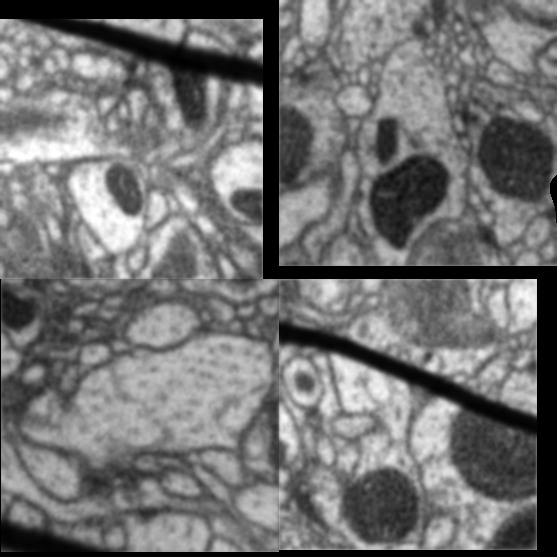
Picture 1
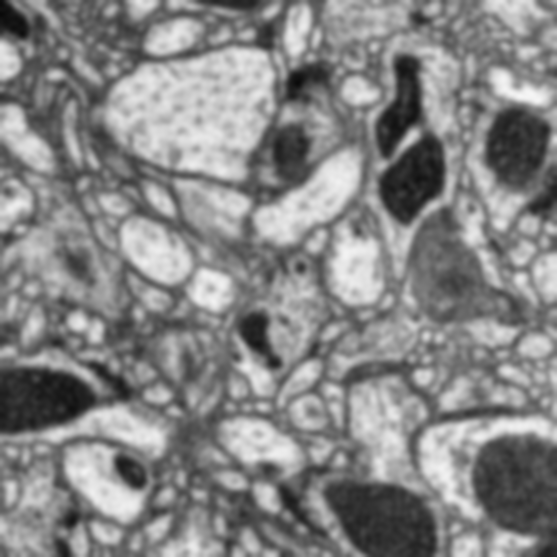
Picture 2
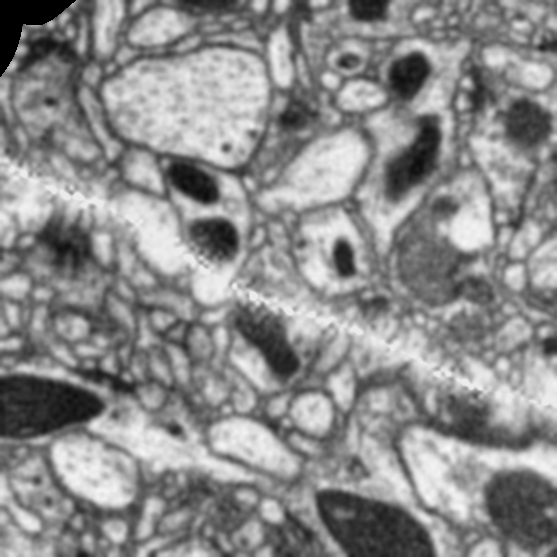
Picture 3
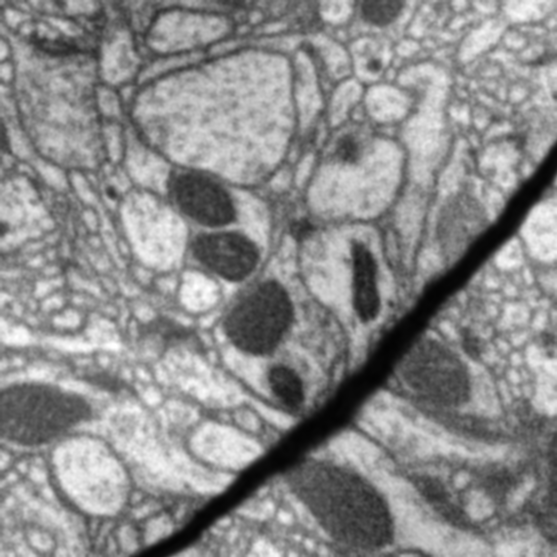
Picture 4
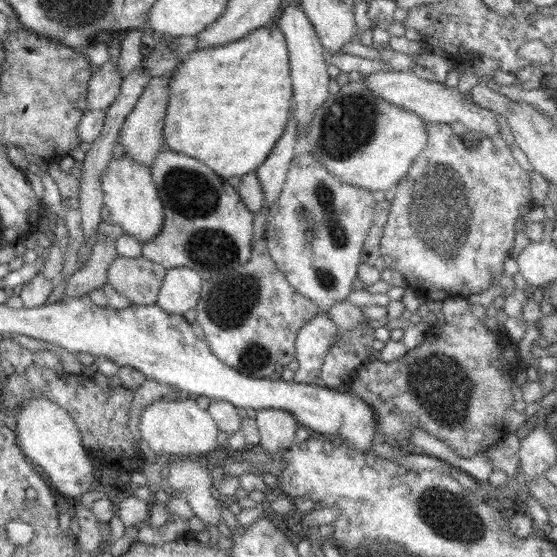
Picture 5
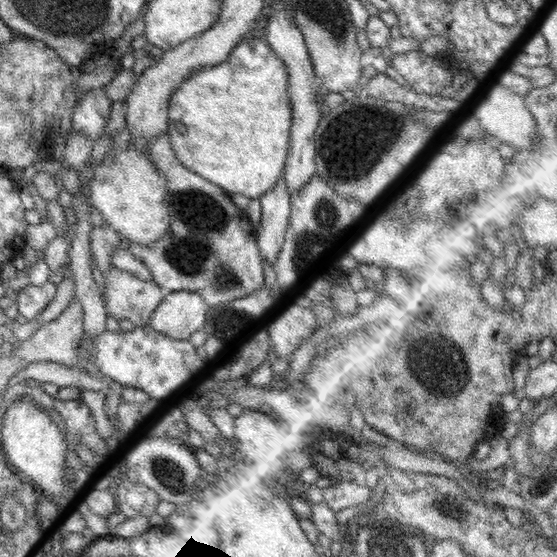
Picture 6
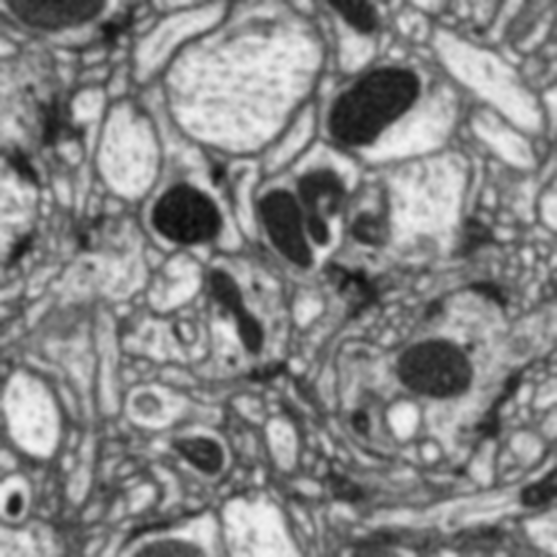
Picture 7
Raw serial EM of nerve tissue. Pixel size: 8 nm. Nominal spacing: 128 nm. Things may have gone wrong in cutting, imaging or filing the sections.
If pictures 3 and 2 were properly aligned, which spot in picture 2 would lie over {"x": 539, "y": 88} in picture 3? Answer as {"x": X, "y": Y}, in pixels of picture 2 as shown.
{"x": 530, "y": 101}

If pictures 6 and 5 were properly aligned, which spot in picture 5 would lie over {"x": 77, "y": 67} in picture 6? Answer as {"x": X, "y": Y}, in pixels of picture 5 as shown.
{"x": 86, "y": 65}

